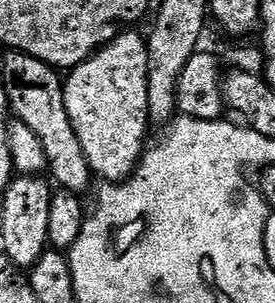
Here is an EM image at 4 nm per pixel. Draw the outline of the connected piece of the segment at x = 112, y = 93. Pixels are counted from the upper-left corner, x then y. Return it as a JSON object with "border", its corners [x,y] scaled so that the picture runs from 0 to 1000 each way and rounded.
{"border":[[[469,92],[371,152],[316,201],[269,218],[233,261],[244,383],[302,475],[327,554],[396,607],[451,601],[498,558],[542,442],[542,158],[524,122]]]}

